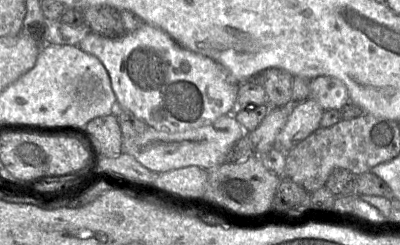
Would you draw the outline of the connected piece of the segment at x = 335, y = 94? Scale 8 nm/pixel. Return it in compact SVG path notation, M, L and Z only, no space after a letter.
M318 76L310 81L309 98L315 100L323 110L341 110L349 102L345 84L332 76Z

